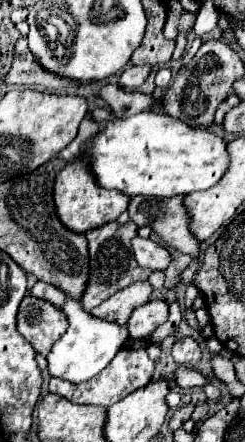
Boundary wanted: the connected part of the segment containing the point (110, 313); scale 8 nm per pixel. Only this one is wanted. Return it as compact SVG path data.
M147 280L137 282L137 284L129 284L129 288L123 288L121 292L113 294L109 300L105 300L97 308L93 308L91 314L97 316L97 318L119 320L119 324L125 324L129 320L131 312L137 306L149 302L151 292L153 292L153 288L151 288L151 284Z

